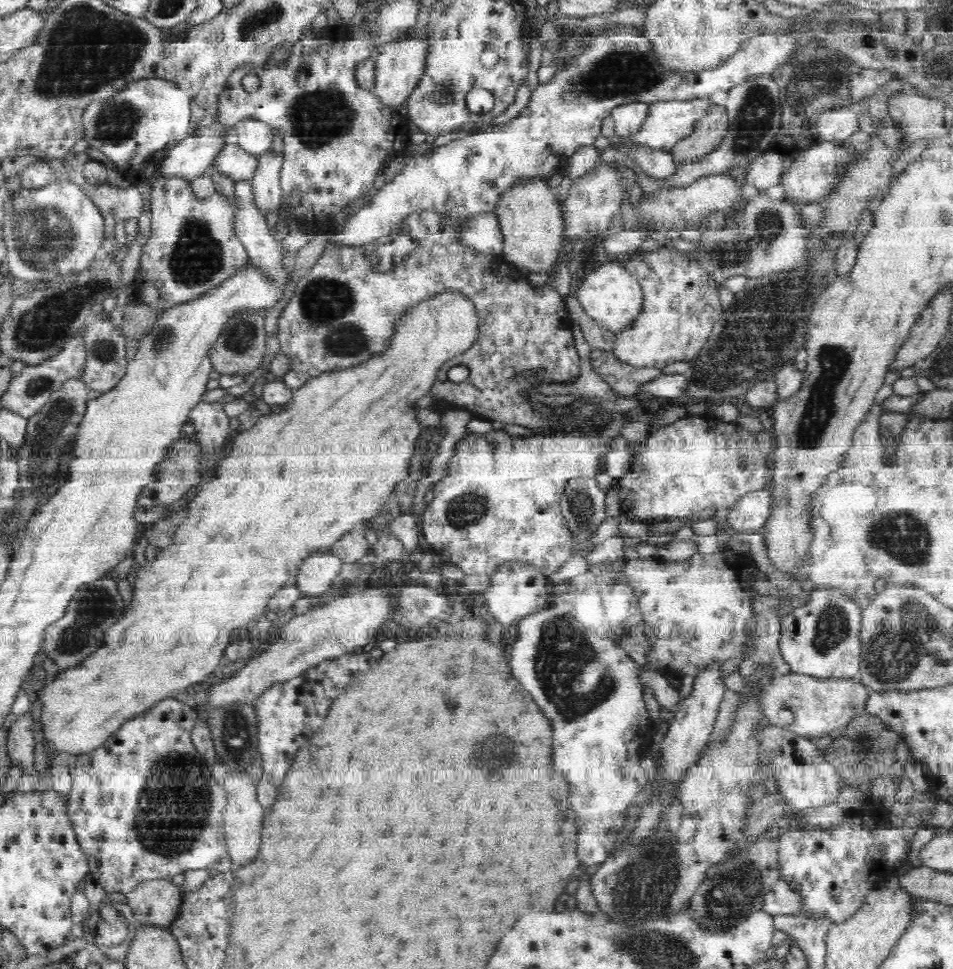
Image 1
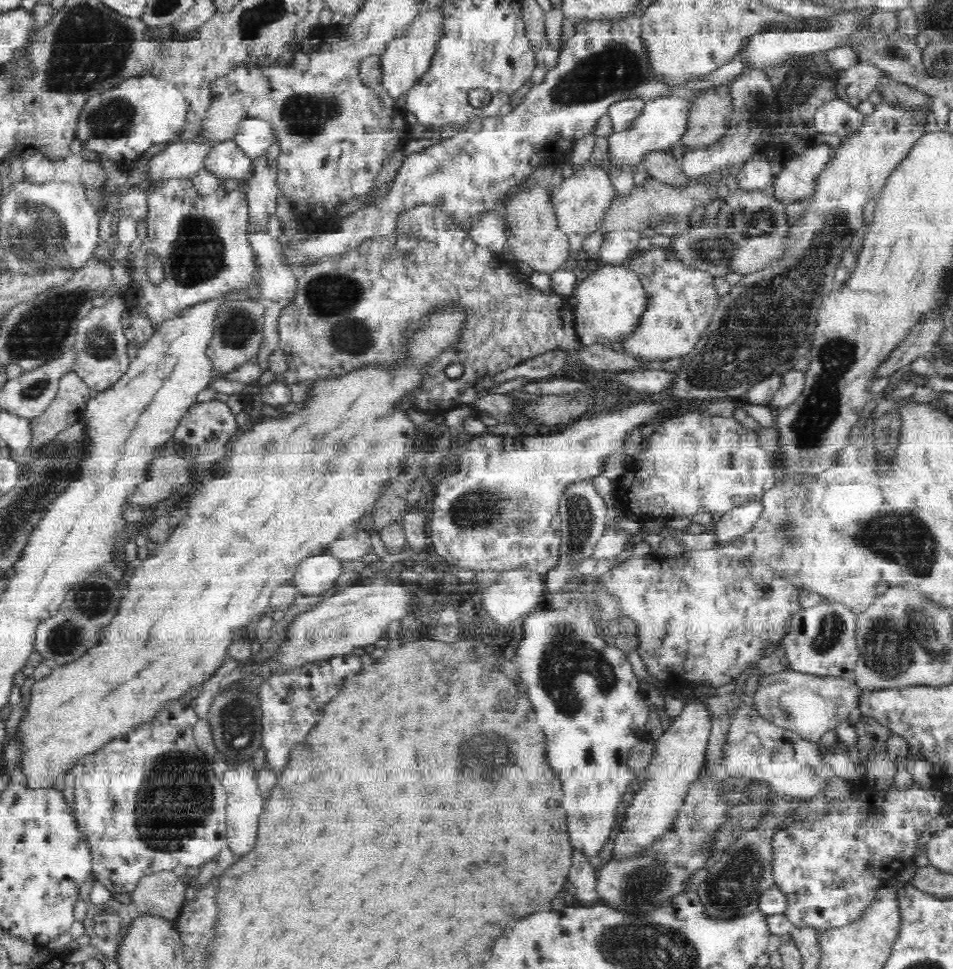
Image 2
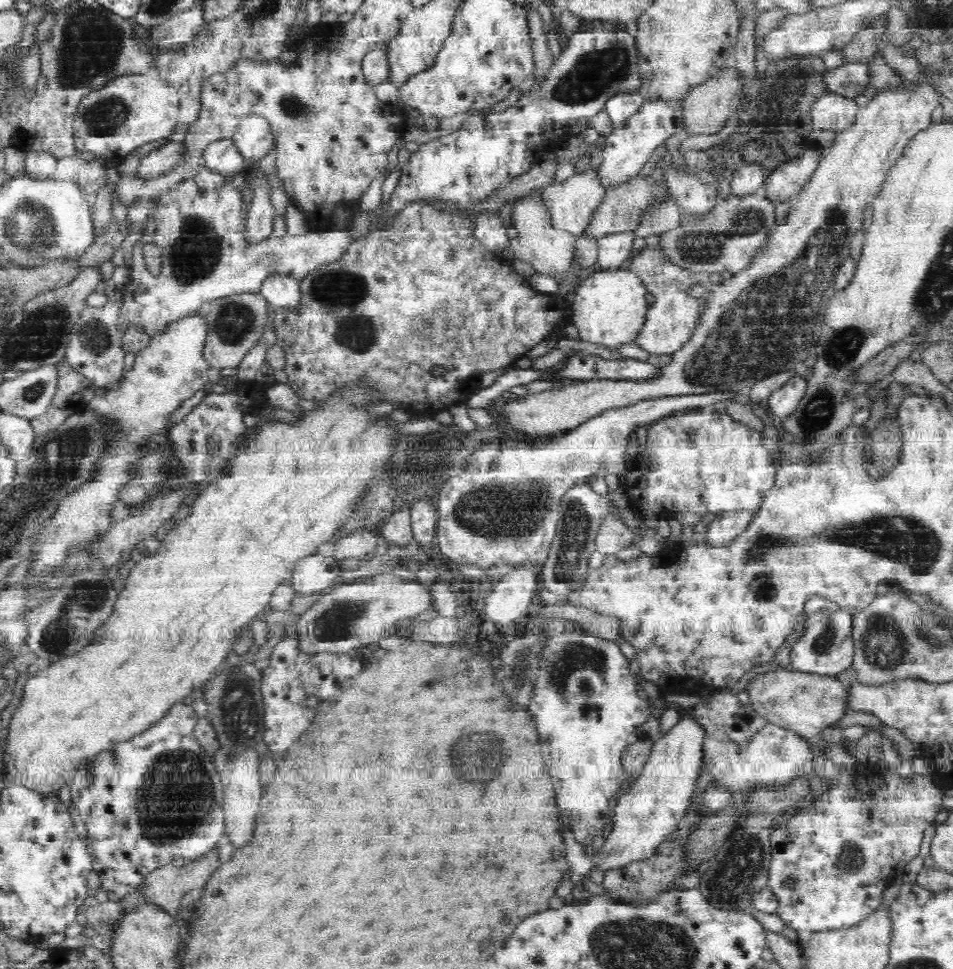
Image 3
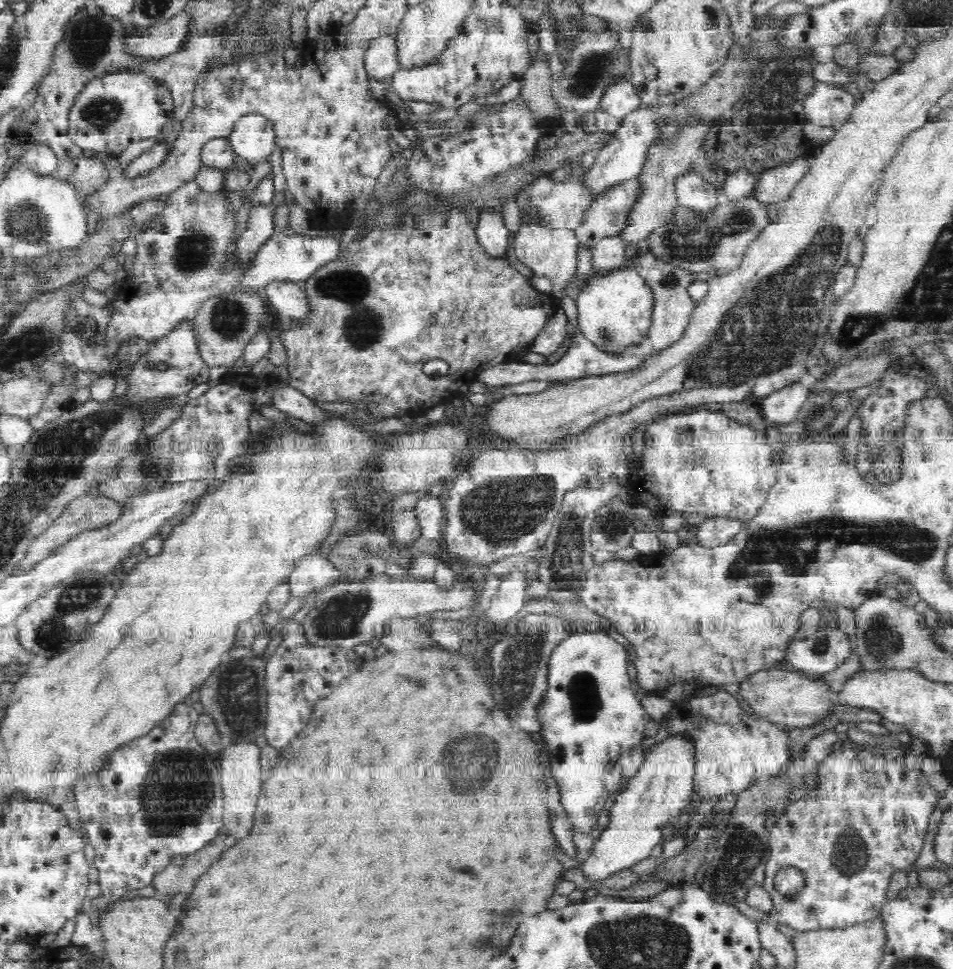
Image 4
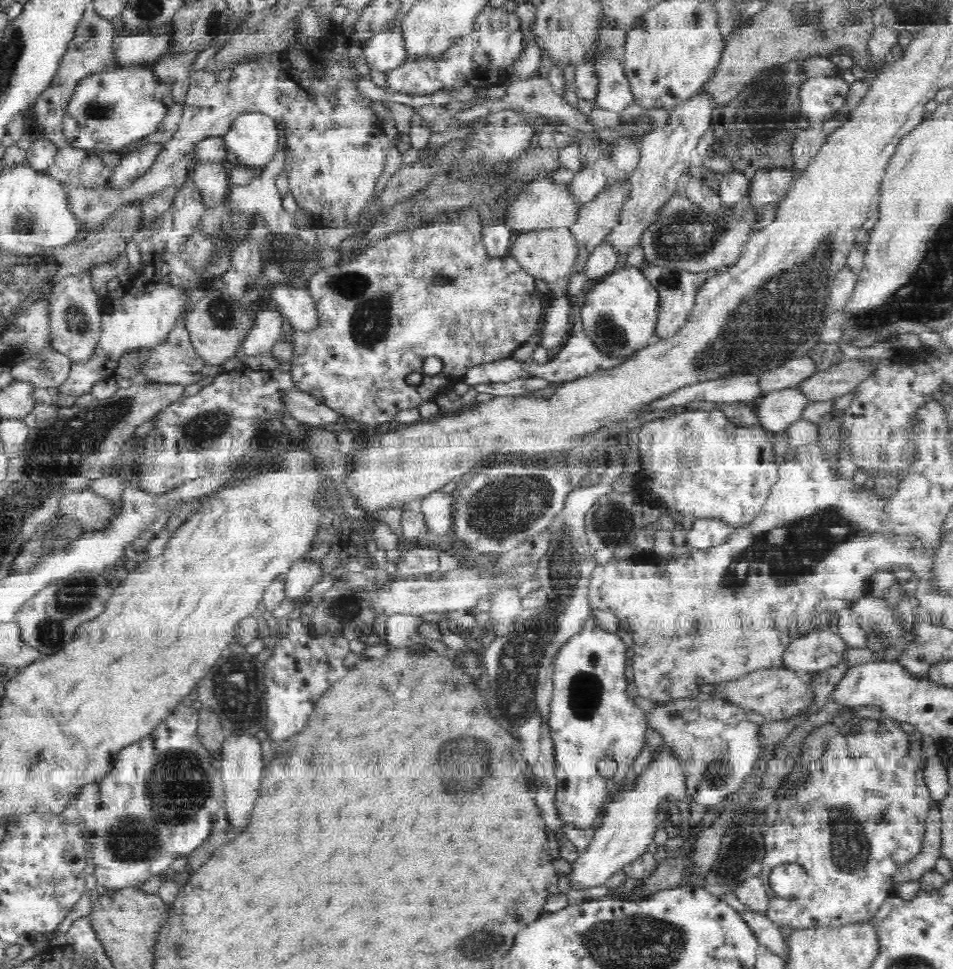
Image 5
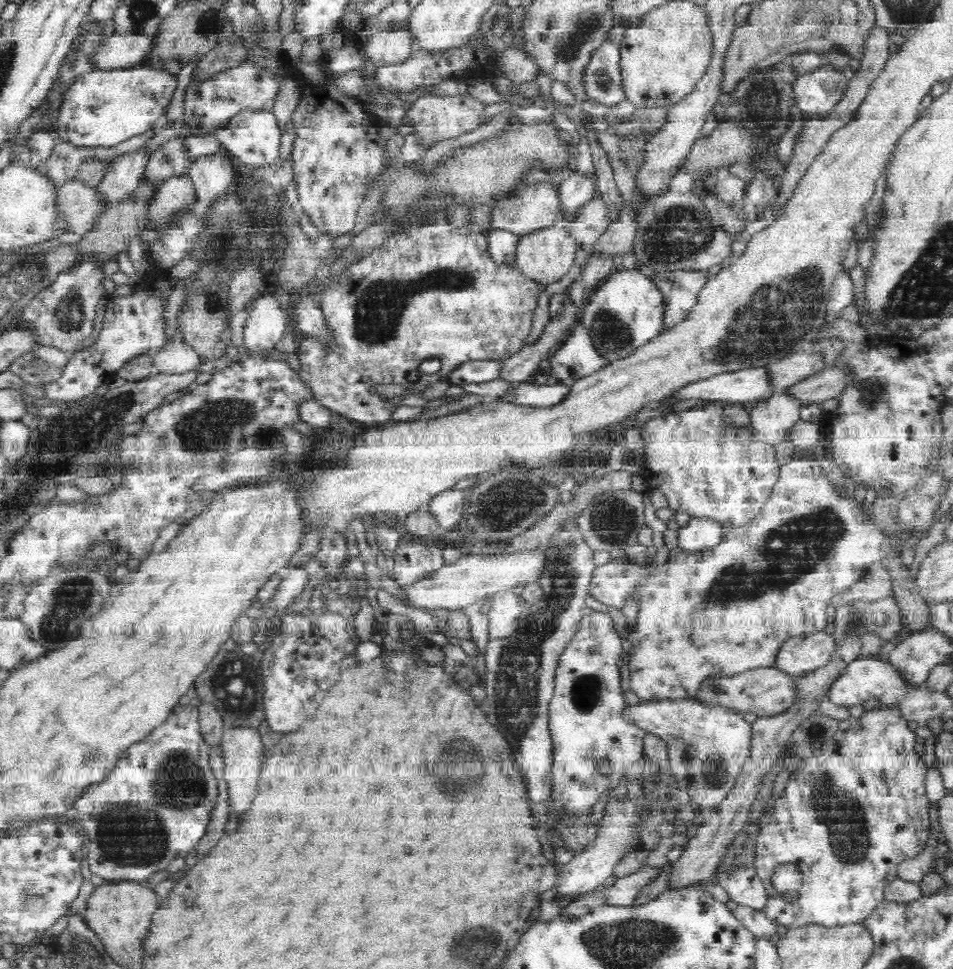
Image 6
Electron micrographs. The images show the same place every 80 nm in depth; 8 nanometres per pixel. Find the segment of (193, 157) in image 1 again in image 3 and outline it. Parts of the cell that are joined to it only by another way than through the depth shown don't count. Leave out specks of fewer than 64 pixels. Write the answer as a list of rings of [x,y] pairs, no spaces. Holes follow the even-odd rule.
[[[166,143],[160,148],[150,151],[148,156],[144,156],[138,162],[136,174],[138,178],[148,179],[156,175],[165,174],[173,163],[177,162],[178,155],[181,154],[181,144]]]

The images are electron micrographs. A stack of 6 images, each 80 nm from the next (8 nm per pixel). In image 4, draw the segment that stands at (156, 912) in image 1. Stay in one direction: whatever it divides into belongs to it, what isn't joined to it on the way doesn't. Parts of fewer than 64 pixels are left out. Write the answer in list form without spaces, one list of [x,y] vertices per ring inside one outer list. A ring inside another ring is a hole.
[[[224,828],[218,832],[218,836],[206,844],[194,854],[187,855],[183,865],[168,865],[164,870],[156,873],[153,882],[153,892],[162,895],[168,902],[167,896],[172,893],[188,892],[192,888],[196,878],[204,874],[204,870],[220,856],[220,852],[226,848],[224,844]]]

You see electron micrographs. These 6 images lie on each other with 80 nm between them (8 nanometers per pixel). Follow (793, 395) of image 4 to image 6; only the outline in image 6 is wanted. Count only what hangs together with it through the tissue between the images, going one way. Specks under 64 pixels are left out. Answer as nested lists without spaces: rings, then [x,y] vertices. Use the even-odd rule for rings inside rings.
[[[774,393],[770,398],[761,399],[750,410],[748,424],[752,440],[774,448],[778,442],[789,440],[790,429],[801,420],[800,403],[784,393]]]

